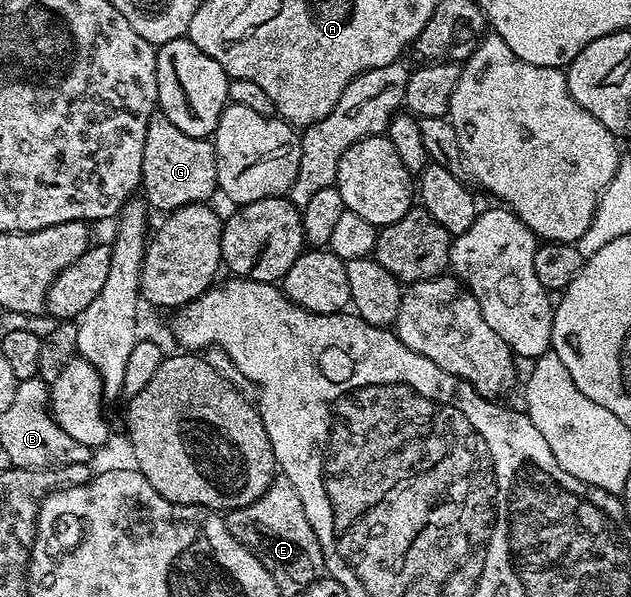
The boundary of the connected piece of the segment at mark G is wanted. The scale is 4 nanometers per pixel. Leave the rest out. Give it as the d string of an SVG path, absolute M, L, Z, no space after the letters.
M154 114L148 121L148 133L144 133L140 191L145 202L153 210L155 207L161 213L169 213L189 203L207 202L211 198L209 195L215 194L217 186L213 142L209 138L188 137L188 133L180 133L166 115Z

